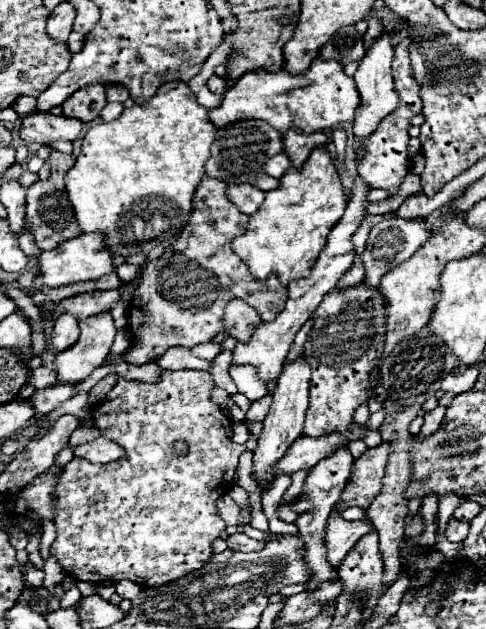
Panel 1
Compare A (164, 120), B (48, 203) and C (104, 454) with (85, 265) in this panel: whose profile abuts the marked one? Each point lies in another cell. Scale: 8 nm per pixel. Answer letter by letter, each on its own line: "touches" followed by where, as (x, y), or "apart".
A: touches (106, 239)
B: touches (61, 243)
C: apart

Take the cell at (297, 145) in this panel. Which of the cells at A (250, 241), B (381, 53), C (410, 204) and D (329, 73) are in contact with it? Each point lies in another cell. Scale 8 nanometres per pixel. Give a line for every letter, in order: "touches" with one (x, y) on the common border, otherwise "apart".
A: touches (308, 156)
B: apart
C: apart
D: touches (303, 132)

